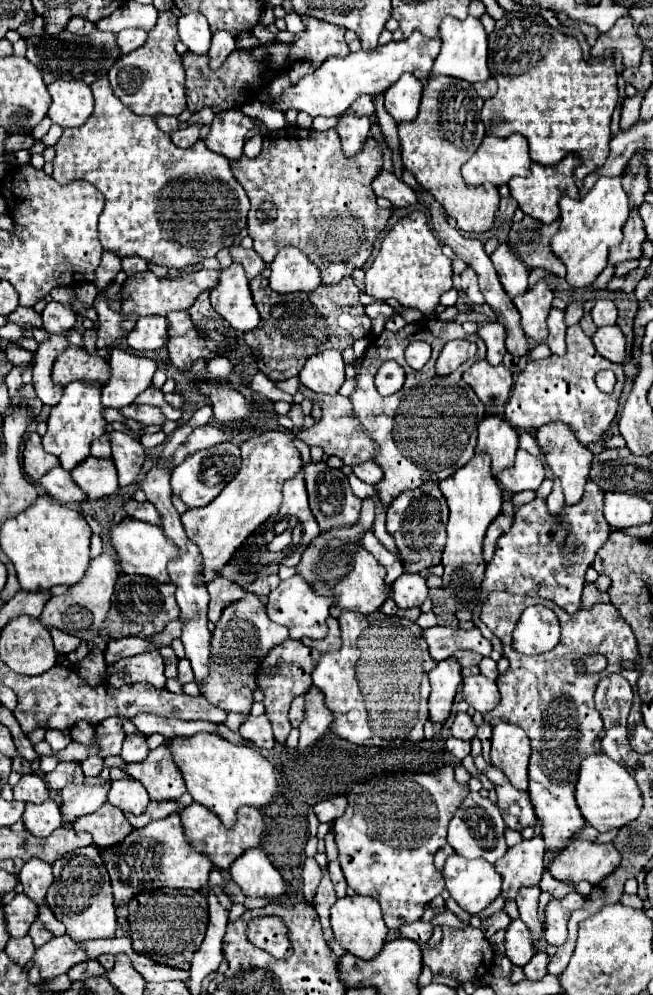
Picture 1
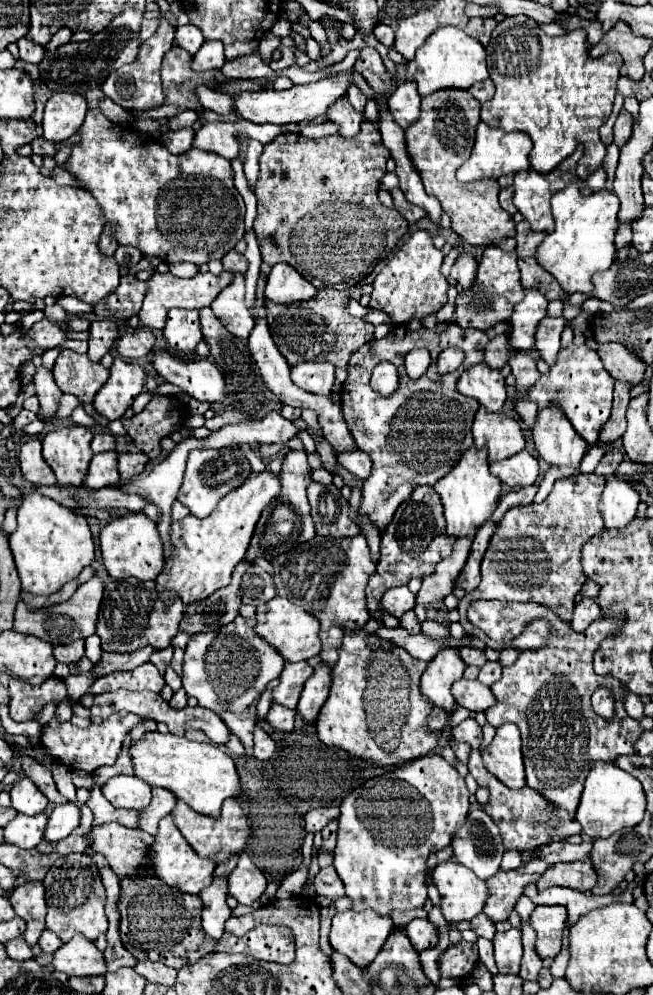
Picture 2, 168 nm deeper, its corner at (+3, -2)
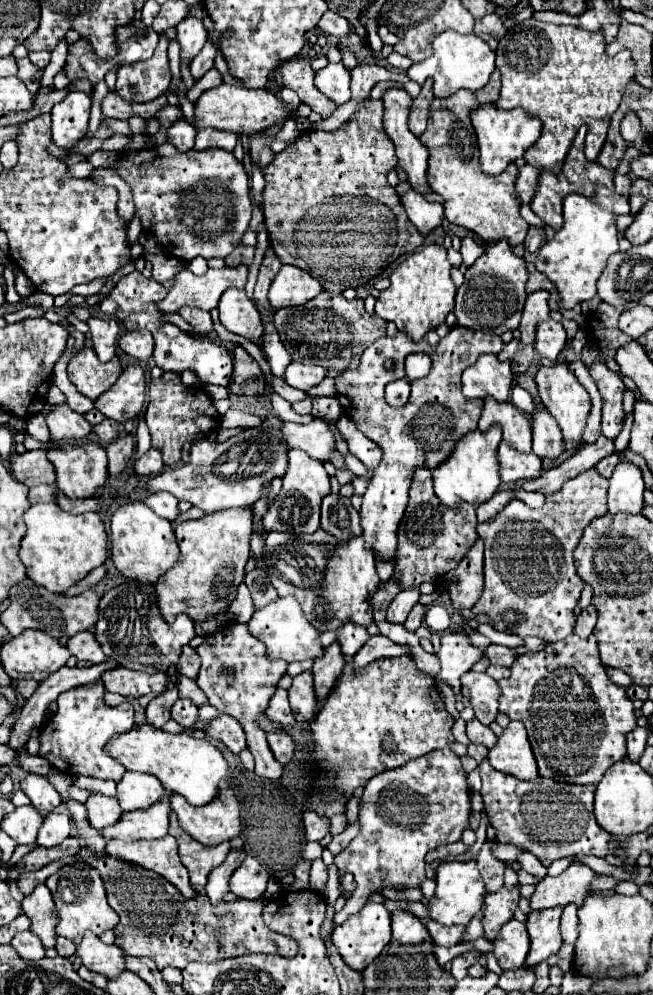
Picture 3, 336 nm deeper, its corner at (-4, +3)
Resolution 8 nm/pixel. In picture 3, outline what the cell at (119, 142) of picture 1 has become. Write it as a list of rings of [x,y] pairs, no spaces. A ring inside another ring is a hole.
[[[164,143],[154,149],[144,149],[136,153],[126,153],[118,159],[114,169],[120,173],[124,181],[130,183],[136,203],[136,215],[142,221],[146,231],[152,231],[164,251],[180,261],[190,261],[194,257],[226,257],[240,243],[244,231],[248,229],[252,217],[250,205],[250,181],[242,167],[242,163],[224,149],[204,149],[188,153],[176,151],[174,145]]]

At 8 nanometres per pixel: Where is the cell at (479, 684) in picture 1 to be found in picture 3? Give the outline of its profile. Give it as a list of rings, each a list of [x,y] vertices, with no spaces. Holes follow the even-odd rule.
[[[468,671],[462,675],[462,695],[470,701],[480,723],[490,725],[496,719],[500,687],[492,677],[486,673]]]

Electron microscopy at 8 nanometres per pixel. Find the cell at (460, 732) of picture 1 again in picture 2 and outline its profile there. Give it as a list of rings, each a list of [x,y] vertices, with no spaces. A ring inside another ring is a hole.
[[[469,716],[467,720],[463,720],[461,724],[451,728],[451,736],[457,742],[467,742],[471,748],[479,748],[481,744],[481,726],[475,722],[473,716]]]

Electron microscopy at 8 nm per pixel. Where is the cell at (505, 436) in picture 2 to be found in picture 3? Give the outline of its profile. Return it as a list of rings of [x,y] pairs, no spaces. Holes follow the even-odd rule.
[[[494,397],[484,399],[484,409],[478,421],[478,429],[486,431],[492,423],[500,423],[504,431],[504,441],[514,445],[522,453],[532,449],[532,421],[530,417],[514,407],[510,401],[498,403]]]

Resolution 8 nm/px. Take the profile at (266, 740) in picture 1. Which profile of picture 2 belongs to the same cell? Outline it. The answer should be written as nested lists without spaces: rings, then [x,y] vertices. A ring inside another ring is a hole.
[[[255,728],[253,732],[255,736],[255,744],[253,744],[253,756],[259,760],[269,760],[275,752],[275,742],[269,738],[269,734],[263,728]]]

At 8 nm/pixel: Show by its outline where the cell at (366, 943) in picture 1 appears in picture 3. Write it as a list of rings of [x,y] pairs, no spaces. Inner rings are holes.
[[[368,903],[364,905],[364,909],[356,915],[352,915],[346,923],[334,927],[332,933],[332,943],[336,945],[340,957],[344,959],[344,963],[350,969],[362,971],[364,967],[368,967],[380,953],[382,949],[390,943],[390,913],[386,911],[386,907],[382,903]]]

